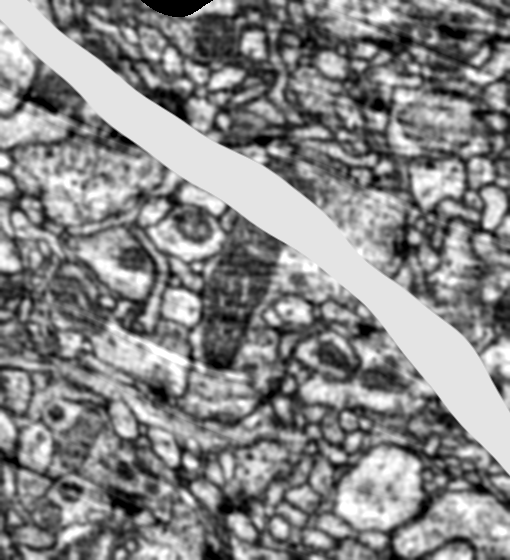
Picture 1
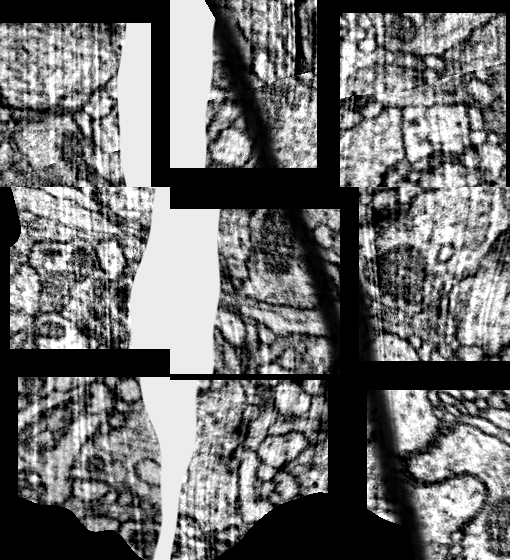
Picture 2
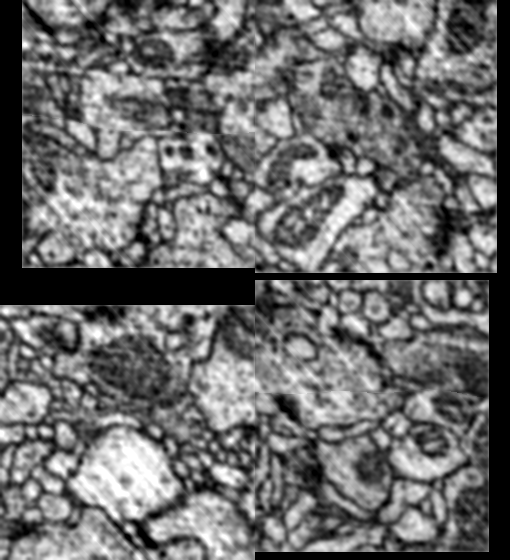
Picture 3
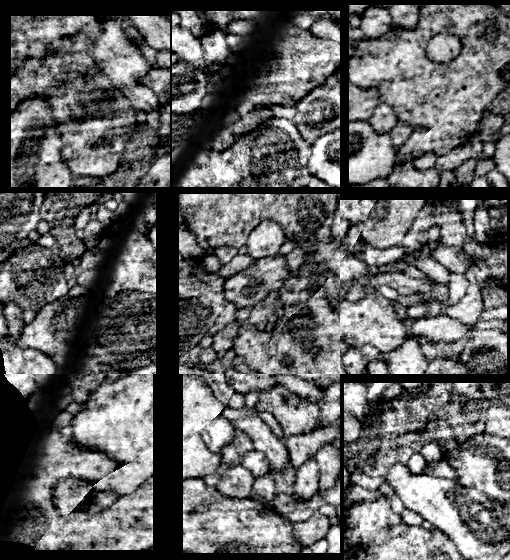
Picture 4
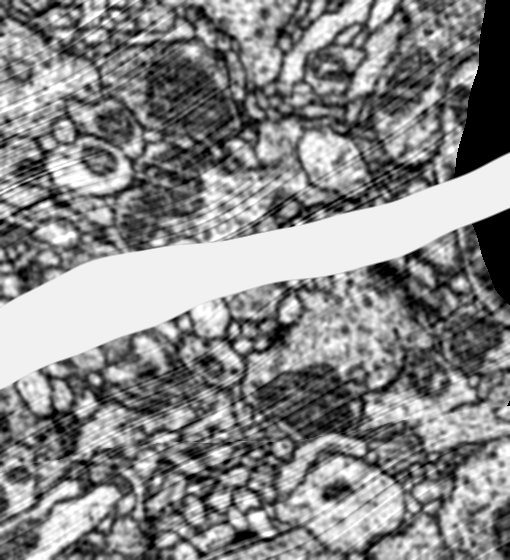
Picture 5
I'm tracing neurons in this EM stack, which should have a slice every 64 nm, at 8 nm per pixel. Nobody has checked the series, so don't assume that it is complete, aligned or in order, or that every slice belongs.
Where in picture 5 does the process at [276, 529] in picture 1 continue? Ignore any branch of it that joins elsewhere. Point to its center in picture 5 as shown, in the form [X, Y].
[245, 500]

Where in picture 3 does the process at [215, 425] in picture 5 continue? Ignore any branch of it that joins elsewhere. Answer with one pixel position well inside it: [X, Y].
[23, 403]

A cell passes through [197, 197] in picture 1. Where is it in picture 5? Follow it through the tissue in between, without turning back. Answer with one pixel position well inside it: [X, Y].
[109, 121]

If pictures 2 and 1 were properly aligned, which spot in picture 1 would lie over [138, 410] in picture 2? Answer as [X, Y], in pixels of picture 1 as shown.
[155, 536]

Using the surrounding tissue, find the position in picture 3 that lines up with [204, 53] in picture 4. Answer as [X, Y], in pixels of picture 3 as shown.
[124, 19]

